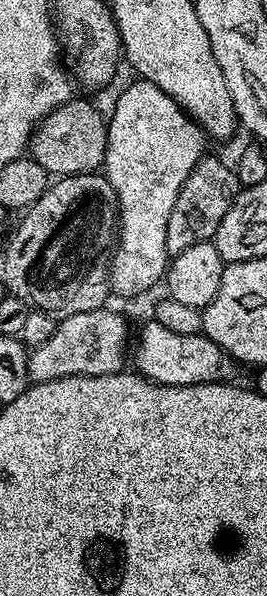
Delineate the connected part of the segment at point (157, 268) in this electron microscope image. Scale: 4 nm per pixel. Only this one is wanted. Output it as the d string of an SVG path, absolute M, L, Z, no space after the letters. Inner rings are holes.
M143 80L135 81L121 92L112 110L112 118L110 114L107 119L108 147L102 167L109 184L114 188L118 203L118 249L111 255L110 286L124 298L146 293L159 278L161 281L165 277L170 261L166 248L166 224L182 184L186 184L190 172L206 154L206 135L200 125L174 99L166 96L162 88Z

